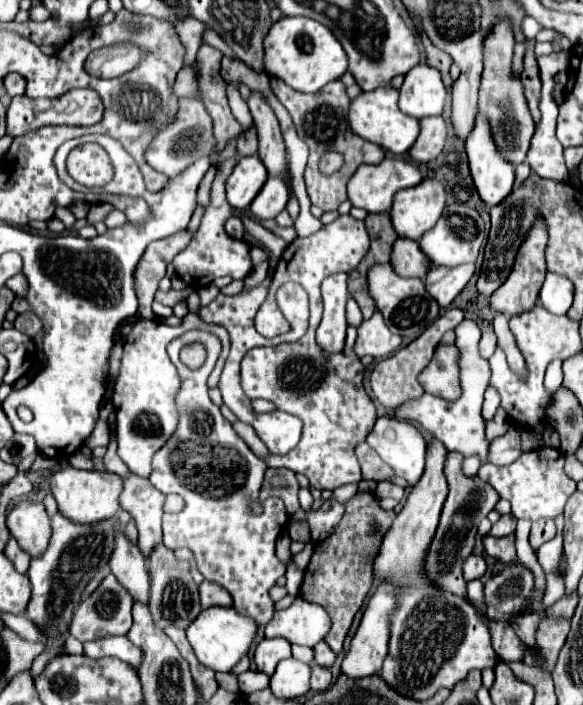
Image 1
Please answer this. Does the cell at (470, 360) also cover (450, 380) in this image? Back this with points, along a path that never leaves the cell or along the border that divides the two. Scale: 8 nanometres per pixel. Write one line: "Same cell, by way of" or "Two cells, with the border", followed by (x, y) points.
Two cells, with the border (424, 393), (439, 397), (443, 402), (455, 401), (461, 398), (463, 390), (461, 388), (461, 370), (459, 366), (460, 352), (455, 345)

